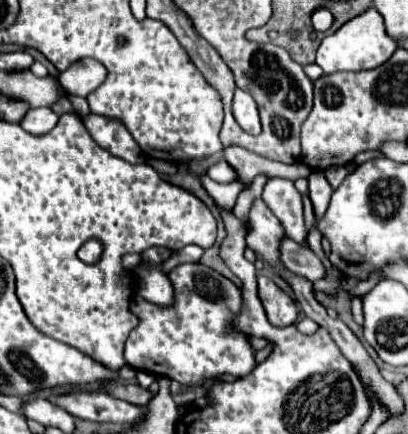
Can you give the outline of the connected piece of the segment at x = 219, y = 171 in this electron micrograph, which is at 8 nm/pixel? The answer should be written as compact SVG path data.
M220 161L208 169L208 177L218 183L232 183L232 181L236 181L236 175L238 175L238 171L226 161Z

